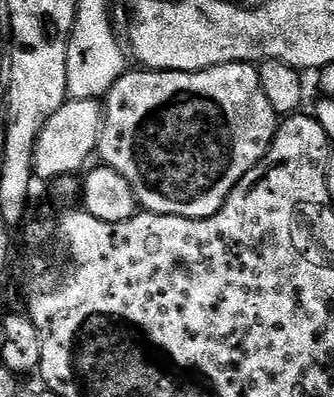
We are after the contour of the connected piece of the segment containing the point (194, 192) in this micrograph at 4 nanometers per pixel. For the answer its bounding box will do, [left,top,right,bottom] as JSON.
[97,63,279,221]

